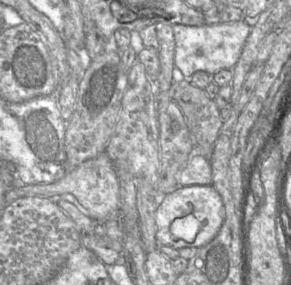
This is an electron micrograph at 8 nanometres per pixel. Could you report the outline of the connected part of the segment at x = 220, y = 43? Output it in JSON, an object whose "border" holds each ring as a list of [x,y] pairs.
{"border":[[[244,18],[241,21],[215,25],[173,25],[175,67],[179,68],[186,78],[191,78],[197,71],[214,75],[222,69],[233,69],[241,57],[243,47],[251,32],[251,21]]]}

